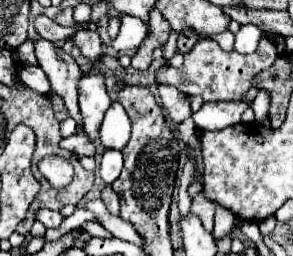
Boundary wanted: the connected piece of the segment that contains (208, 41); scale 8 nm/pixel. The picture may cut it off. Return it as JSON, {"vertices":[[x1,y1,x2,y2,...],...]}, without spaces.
{"vertices":[[201,38,195,48,185,56,183,66,163,66,157,70,157,84,165,82,171,86,177,86,187,96,199,94,205,102,217,102,217,100,241,100,243,92,251,88,251,80,257,72,263,68,269,68,273,60,277,58,277,44,267,38,267,46,261,44,253,54,239,54,235,50,225,52,213,38]]}

